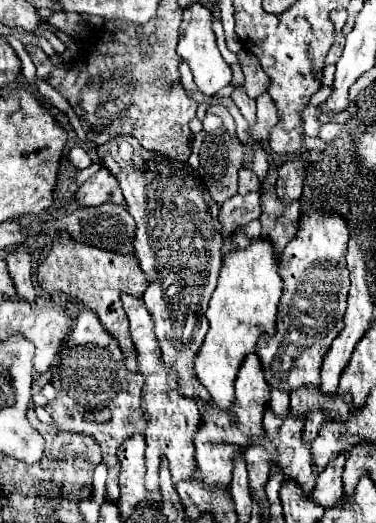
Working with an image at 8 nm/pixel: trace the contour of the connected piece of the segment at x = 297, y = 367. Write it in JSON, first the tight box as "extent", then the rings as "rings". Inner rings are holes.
{"extent":[257,202,349,422],"rings":[[[303,202],[303,218],[299,232],[287,244],[279,260],[279,276],[283,280],[283,296],[277,314],[275,336],[261,336],[257,342],[257,356],[261,358],[265,382],[271,388],[291,394],[291,414],[307,416],[321,410],[329,420],[343,422],[349,416],[349,398],[323,396],[319,390],[321,364],[331,348],[331,342],[345,328],[343,314],[347,308],[349,270],[345,264],[349,228],[341,216],[333,216],[317,206]],[[307,386],[307,388],[303,388]],[[297,390],[297,392],[295,392]]]}

